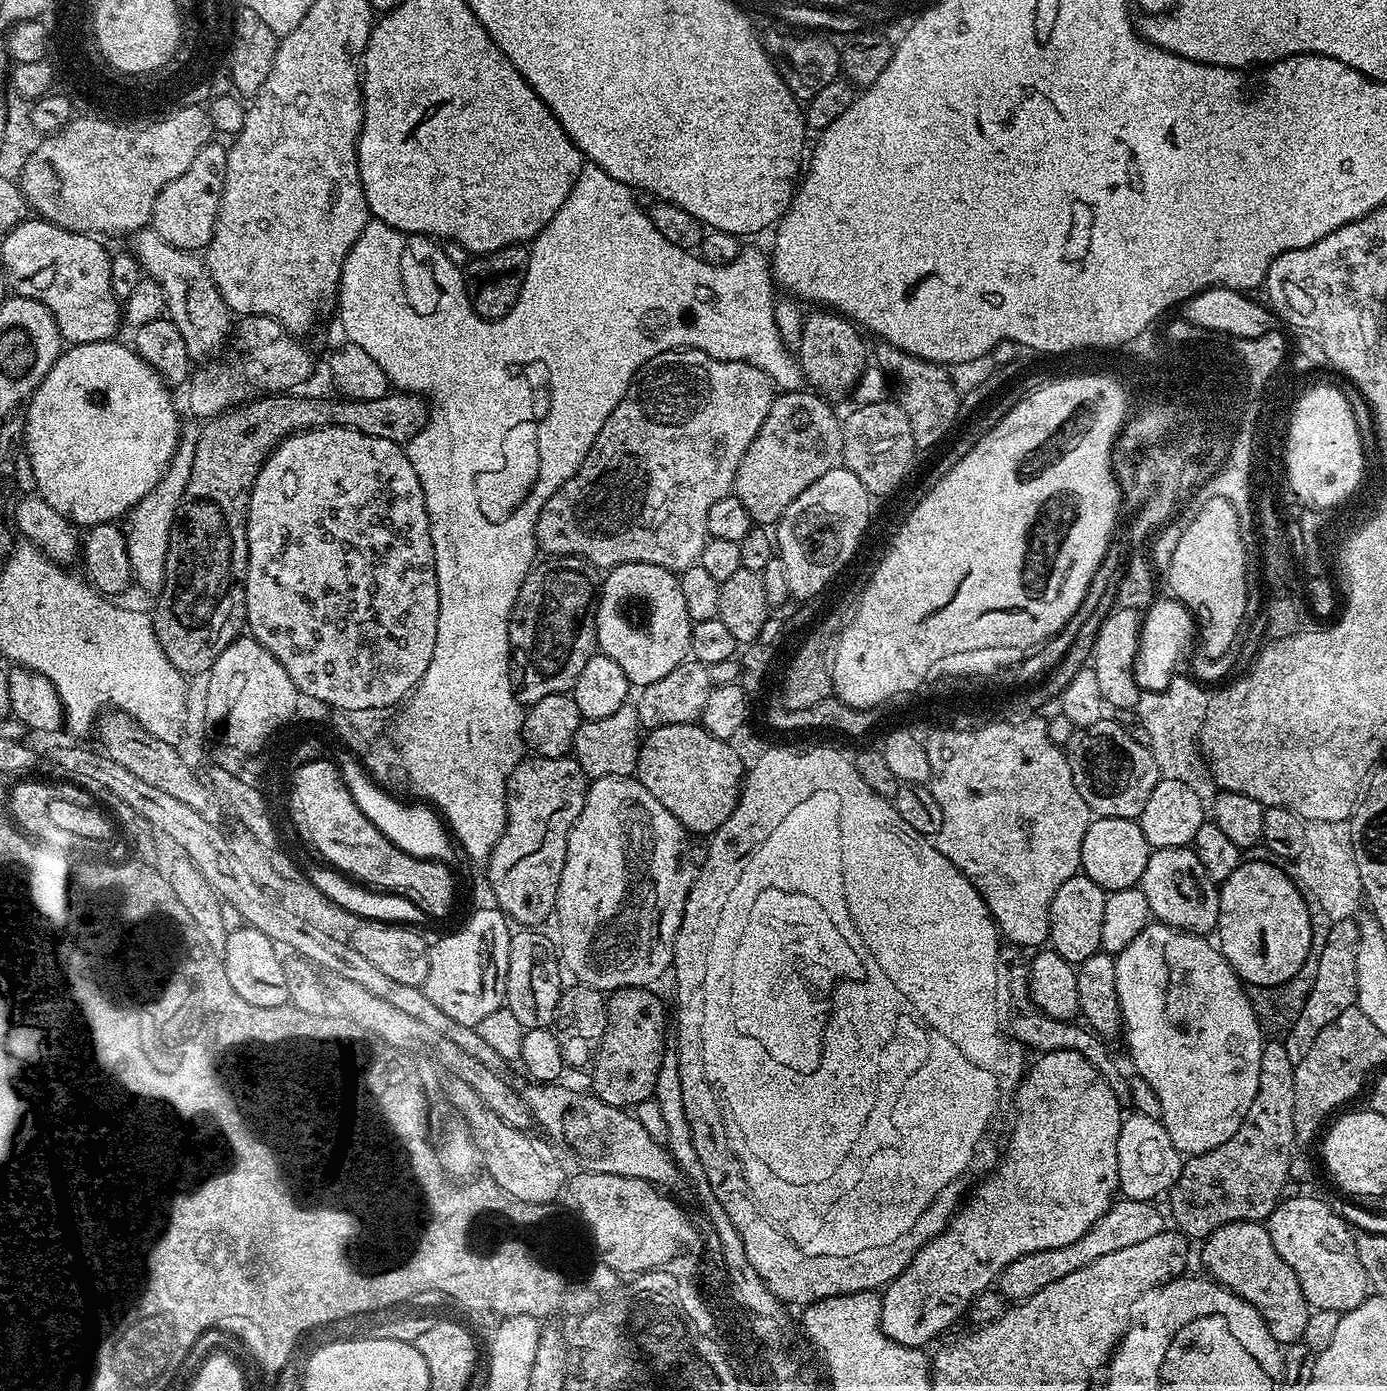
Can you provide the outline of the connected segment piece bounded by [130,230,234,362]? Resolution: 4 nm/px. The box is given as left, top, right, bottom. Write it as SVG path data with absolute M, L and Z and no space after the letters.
M141 230L131 240L130 251L147 279L162 286L167 319L178 326L178 334L182 334L182 342L186 342L189 361L204 362L215 357L215 352L223 346L224 339L226 344L233 331L234 316L228 311L222 294L218 294L218 286L214 286L210 278L208 265L197 253L178 250L178 246L170 246L170 242L151 230Z

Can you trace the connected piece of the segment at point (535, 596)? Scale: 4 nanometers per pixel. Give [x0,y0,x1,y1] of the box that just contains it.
[508,567,598,706]

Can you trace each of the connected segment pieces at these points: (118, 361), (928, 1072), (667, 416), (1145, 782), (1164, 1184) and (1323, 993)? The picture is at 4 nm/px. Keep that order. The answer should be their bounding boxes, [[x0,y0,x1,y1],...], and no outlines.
[[24,338,182,526],[674,746,1018,1305],[536,348,774,574],[1066,718,1162,820],[1118,1114,1184,1202],[1283,924,1356,1062]]

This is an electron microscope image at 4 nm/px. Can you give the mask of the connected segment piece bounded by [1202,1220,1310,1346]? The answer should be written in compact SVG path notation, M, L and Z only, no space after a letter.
M1243 1220L1218 1226L1218 1230L1214 1230L1203 1241L1202 1247L1203 1271L1223 1288L1229 1288L1247 1304L1258 1309L1268 1323L1270 1334L1281 1346L1303 1341L1310 1311L1308 1303L1294 1270L1290 1270L1290 1266L1282 1262L1278 1250L1274 1250L1274 1242L1270 1242L1270 1234L1263 1223Z

